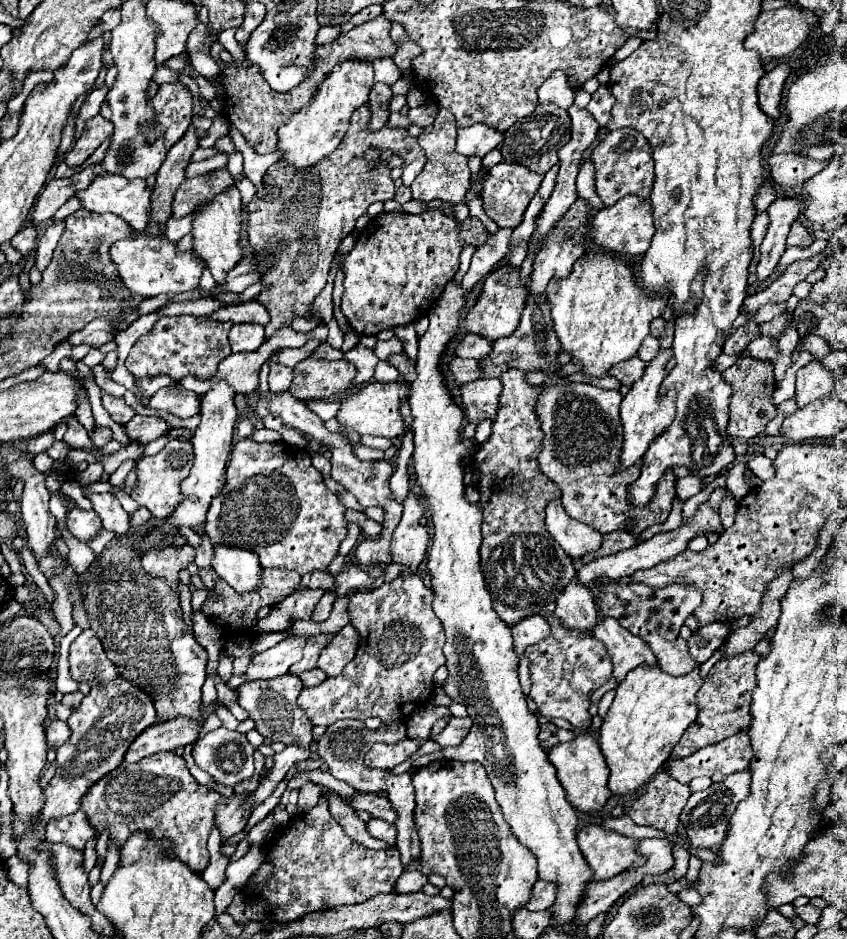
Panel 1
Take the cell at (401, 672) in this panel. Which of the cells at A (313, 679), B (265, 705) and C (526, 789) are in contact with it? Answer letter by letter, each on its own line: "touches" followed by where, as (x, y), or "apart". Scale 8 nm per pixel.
A: touches (317, 685)
B: touches (302, 709)
C: touches (441, 623)

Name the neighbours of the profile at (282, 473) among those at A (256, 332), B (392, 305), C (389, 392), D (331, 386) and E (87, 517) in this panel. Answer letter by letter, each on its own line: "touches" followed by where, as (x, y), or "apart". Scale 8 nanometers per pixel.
A: apart
B: apart
C: apart
D: apart
E: apart

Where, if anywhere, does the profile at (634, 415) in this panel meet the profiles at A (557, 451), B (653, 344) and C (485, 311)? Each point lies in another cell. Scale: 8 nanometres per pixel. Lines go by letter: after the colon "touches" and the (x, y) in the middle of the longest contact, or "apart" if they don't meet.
A: touches (622, 441)
B: touches (657, 352)
C: apart

